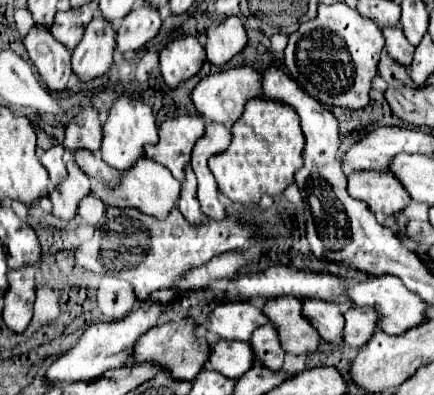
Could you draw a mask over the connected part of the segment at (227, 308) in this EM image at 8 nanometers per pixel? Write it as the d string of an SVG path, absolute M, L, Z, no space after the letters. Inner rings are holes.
M225 302L211 312L209 330L225 340L251 340L253 330L267 322L265 312L251 302Z

